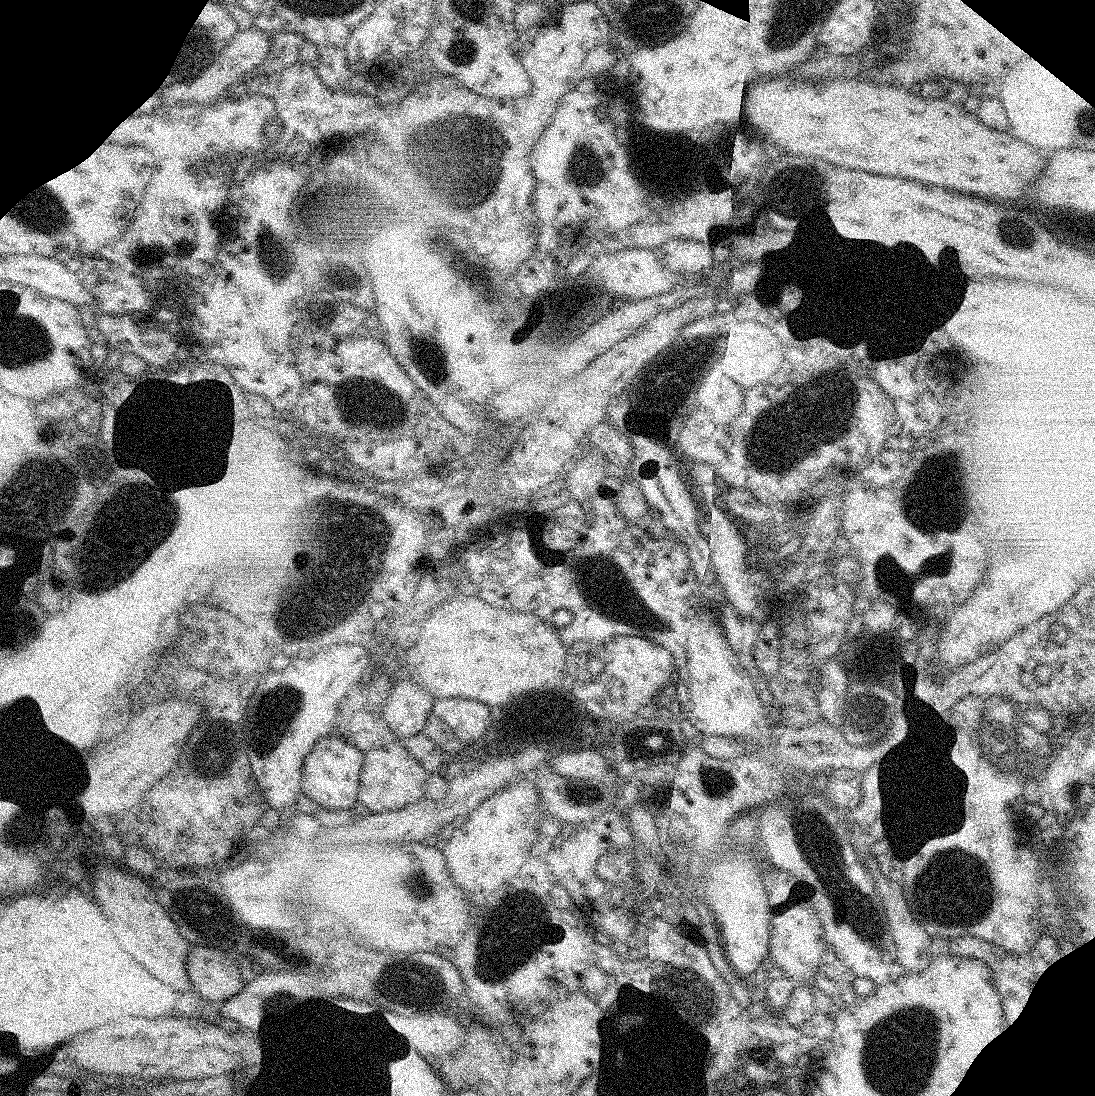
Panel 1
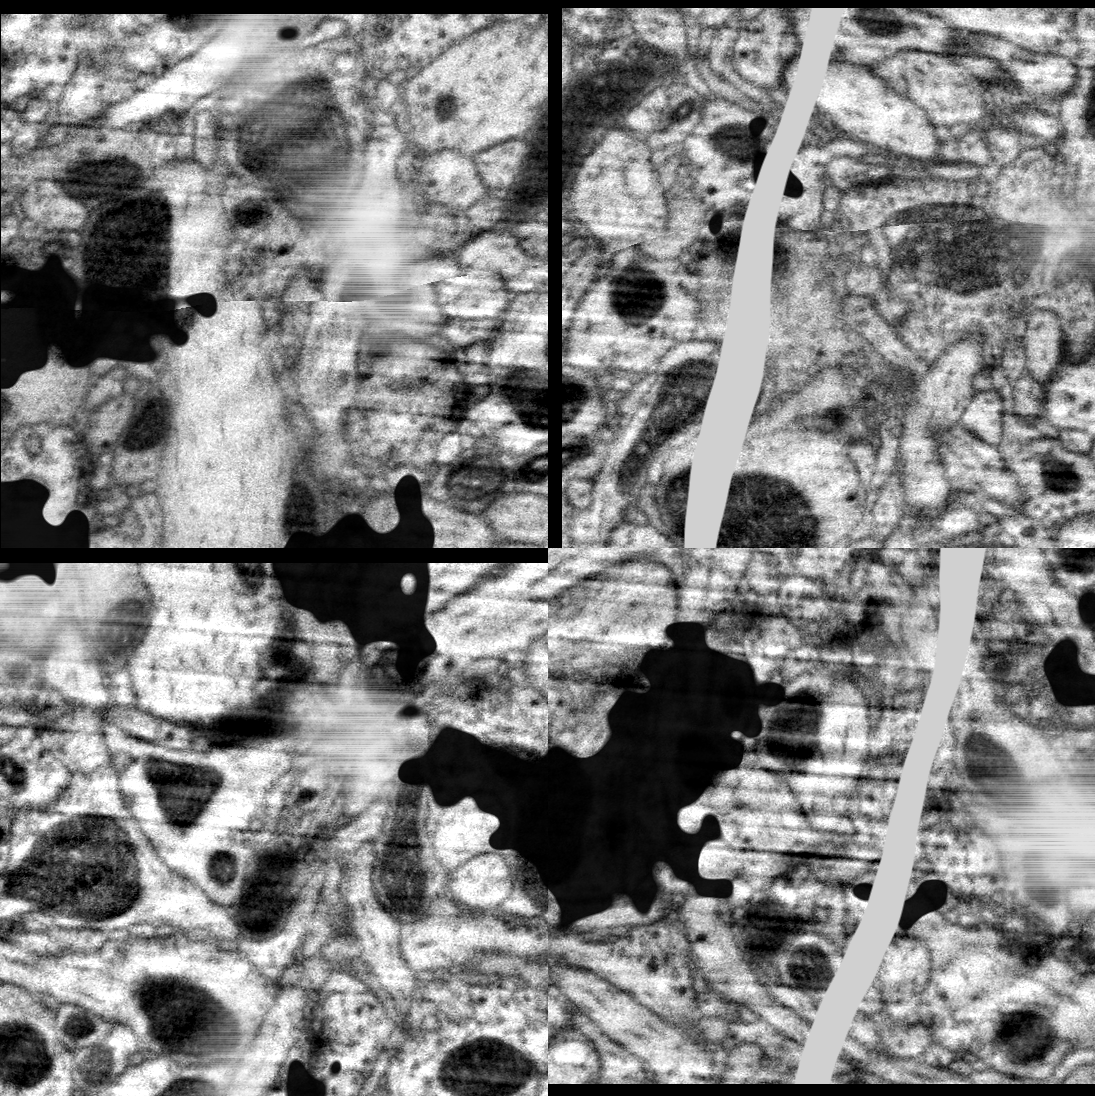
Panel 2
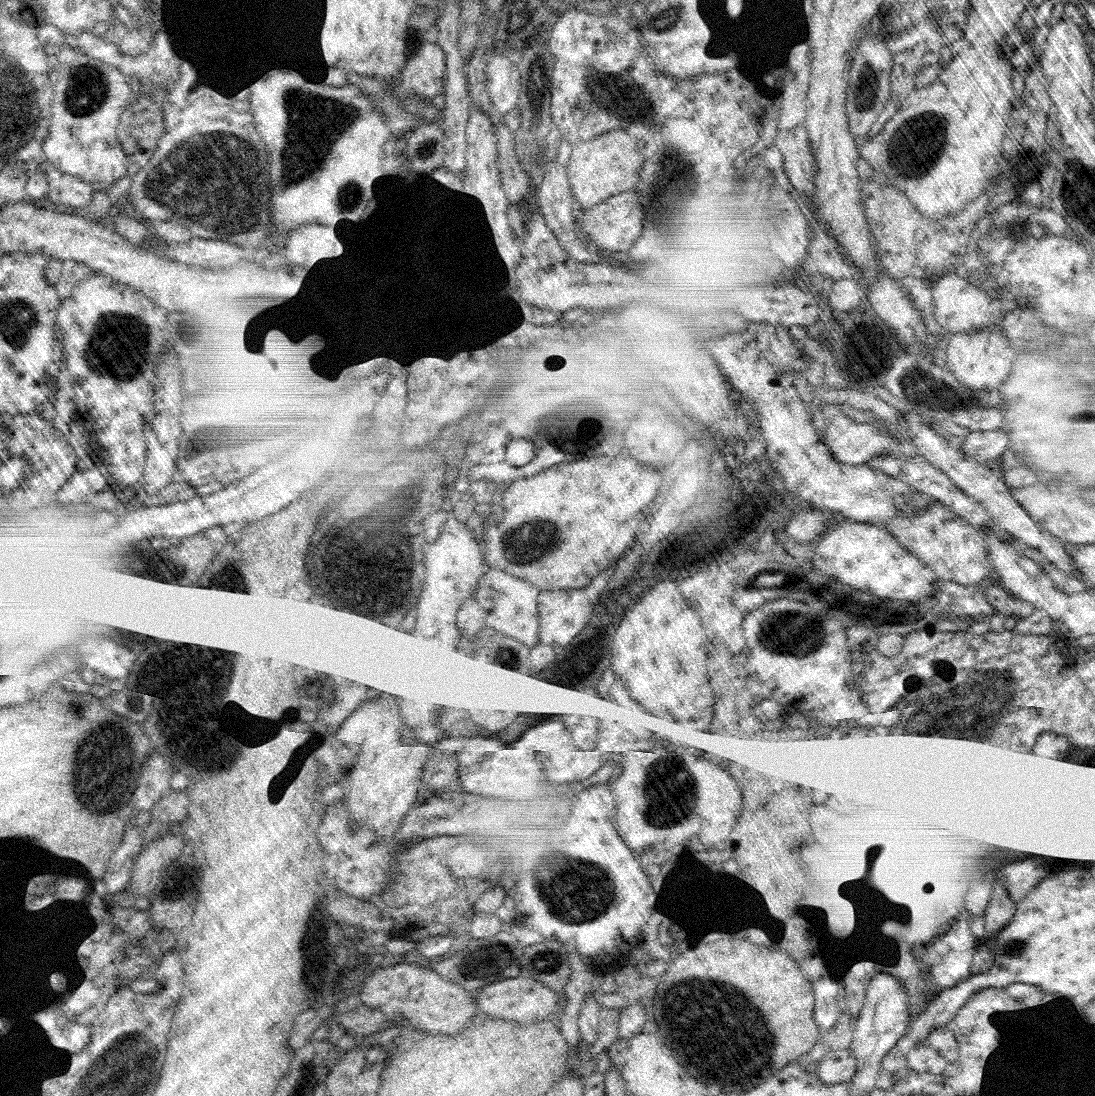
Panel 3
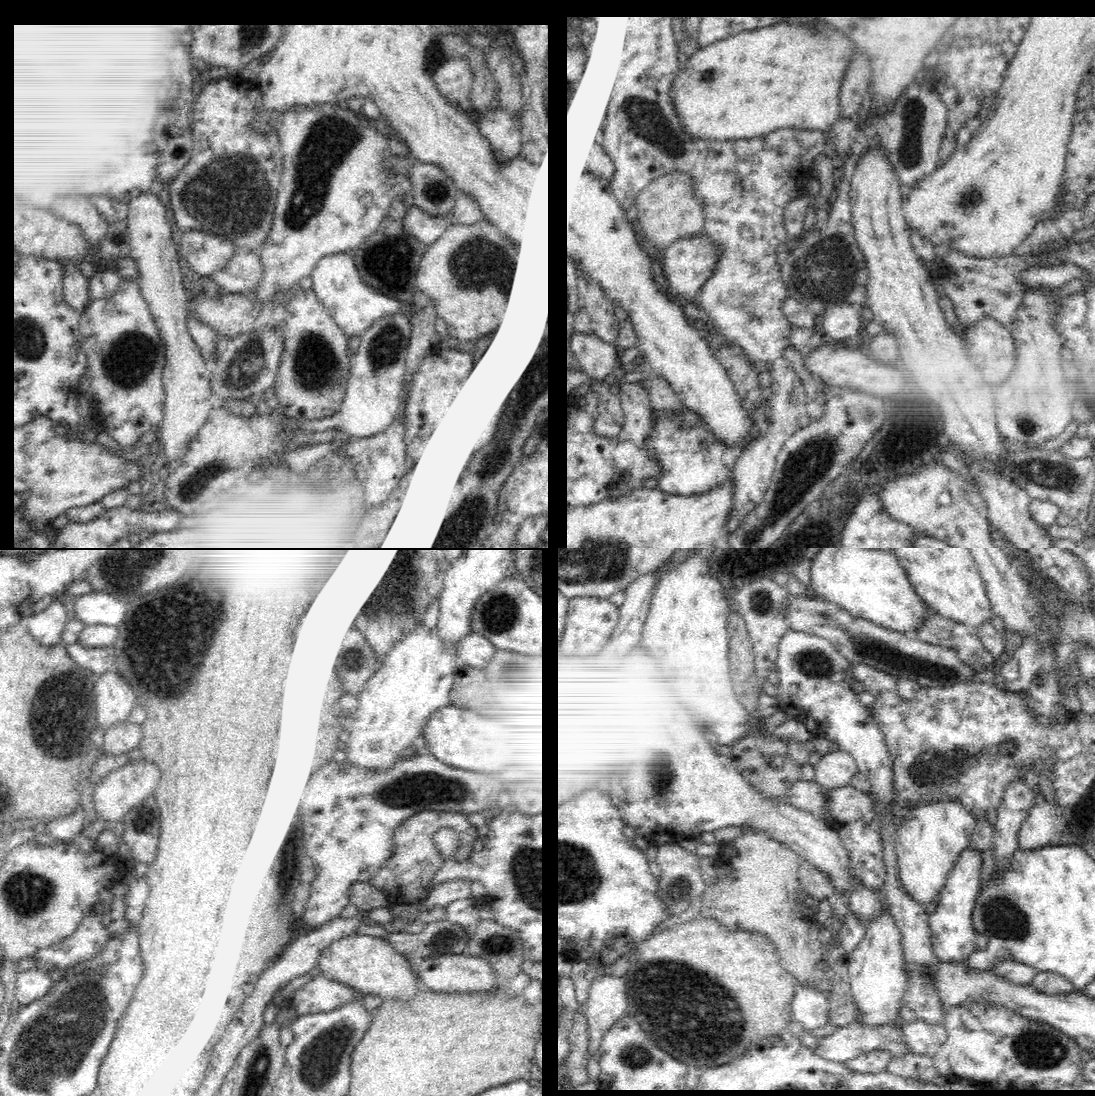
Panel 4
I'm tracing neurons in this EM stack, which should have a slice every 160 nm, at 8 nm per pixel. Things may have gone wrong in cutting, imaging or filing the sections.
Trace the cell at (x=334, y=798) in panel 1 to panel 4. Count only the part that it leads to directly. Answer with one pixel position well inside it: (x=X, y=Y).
(x=463, y=739)

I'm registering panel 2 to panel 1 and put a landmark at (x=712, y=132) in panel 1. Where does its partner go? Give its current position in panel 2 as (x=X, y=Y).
(x=252, y=674)

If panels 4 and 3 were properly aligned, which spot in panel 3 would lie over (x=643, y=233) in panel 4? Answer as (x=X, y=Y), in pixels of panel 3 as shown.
(x=591, y=182)

